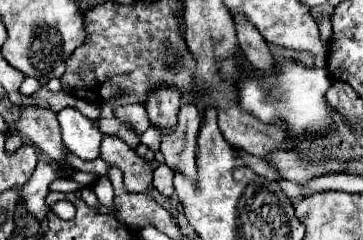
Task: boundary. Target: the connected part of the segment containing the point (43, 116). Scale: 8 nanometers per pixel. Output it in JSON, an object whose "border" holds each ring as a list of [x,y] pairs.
{"border":[[[27,106],[19,116],[17,130],[21,136],[39,146],[51,160],[63,166],[63,170],[73,170],[65,160],[69,150],[63,146],[59,122],[55,122],[55,112],[51,108]]]}

